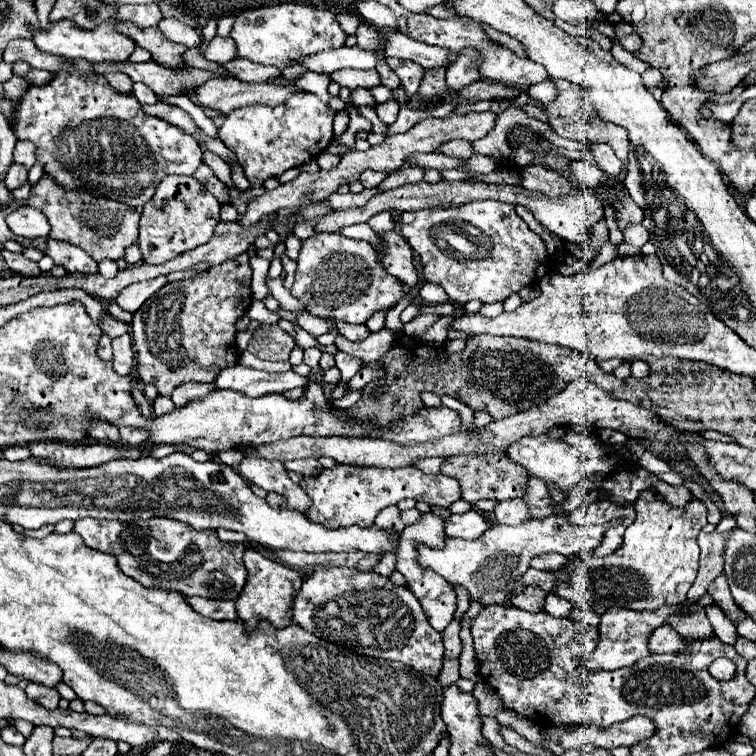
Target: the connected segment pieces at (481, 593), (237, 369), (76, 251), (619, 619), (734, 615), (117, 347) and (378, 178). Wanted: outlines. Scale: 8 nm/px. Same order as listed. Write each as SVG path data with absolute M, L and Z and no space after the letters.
M548 516L540 520L530 520L520 526L502 526L496 524L488 528L476 540L462 538L446 538L444 548L430 548L426 544L418 544L418 564L422 568L430 568L444 576L452 586L462 586L468 590L472 602L480 602L482 608L490 604L510 604L508 594L512 594L516 580L520 576L520 566L530 566L534 556L544 552L556 552L564 556L586 554L600 544L604 538L602 526L574 526L568 524L566 516Z
M238 364L232 368L224 368L224 372L220 372L220 376L216 378L214 386L244 392L248 396L262 396L270 392L284 392L296 386L306 388L312 380L314 380L312 376L298 376L292 370L284 374L272 374Z
M50 240L48 256L56 262L56 266L62 266L66 272L82 272L82 274L98 272L96 260L92 260L88 254L84 254L84 250L72 246L72 244Z
M614 606L608 608L602 618L600 618L600 640L598 646L592 654L584 656L580 660L580 666L588 672L596 672L596 670L618 670L624 666L632 666L636 660L648 656L648 636L654 632L654 628L658 628L660 624L666 624L668 616L676 610L678 606L660 606L656 610L630 610L630 608L622 608L622 606Z
M720 574L708 588L708 594L716 600L716 604L722 608L722 612L726 614L728 620L736 622L736 620L742 620L742 618L748 618L744 616L744 612L740 612L740 608L736 608L734 600L732 600L732 594L728 590L728 582L724 580L724 574Z
M124 334L120 338L112 340L112 348L114 348L114 370L120 376L130 374L132 366L134 366L134 348L132 348L132 338L130 334Z
M368 170L368 172L362 172L360 174L360 182L364 188L376 188L388 174L384 172L376 172L376 170Z

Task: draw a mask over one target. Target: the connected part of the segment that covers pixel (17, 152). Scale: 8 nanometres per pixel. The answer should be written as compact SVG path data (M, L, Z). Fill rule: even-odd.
M18 140L14 148L14 162L32 168L36 164L36 146L28 140Z

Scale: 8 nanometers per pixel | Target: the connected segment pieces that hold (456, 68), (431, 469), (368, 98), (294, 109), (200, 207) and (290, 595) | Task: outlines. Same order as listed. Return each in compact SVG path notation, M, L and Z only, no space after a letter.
M460 56L456 64L450 64L446 70L446 84L452 92L462 90L464 86L476 82L480 76L476 76L476 68L472 68L472 58L470 56Z
M426 458L426 460L412 462L412 466L416 466L418 470L424 470L426 474L438 474L440 472L440 464L442 464L442 458Z
M356 88L356 90L352 90L352 98L354 98L356 107L361 105L374 106L377 103L372 94L370 94L368 90L364 90L364 88Z
M302 92L300 96L288 98L280 108L254 104L232 110L220 126L218 136L238 156L252 186L262 186L266 178L276 178L322 154L332 142L332 122L334 110L324 106L314 94Z
M166 176L158 188L156 196L144 206L140 218L138 248L146 264L164 264L200 244L206 244L214 226L220 222L218 200L204 190L204 186L192 176Z
M248 548L244 552L244 566L248 570L248 578L236 600L236 612L244 620L246 628L248 630L256 628L260 620L268 620L276 628L288 626L292 622L292 618L290 618L292 616L292 600L302 586L300 574L284 564L278 564L278 562L262 556L260 552L256 552L252 548Z

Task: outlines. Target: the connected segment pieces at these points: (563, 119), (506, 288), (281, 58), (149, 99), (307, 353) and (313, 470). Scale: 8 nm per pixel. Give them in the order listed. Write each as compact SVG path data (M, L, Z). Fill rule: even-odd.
M556 80L556 88L558 88L558 98L554 104L550 104L546 108L548 112L548 122L554 128L554 132L562 138L570 138L570 140L580 140L580 142L606 142L612 146L612 150L616 152L616 156L628 164L628 134L624 132L624 128L616 128L616 124L604 124L596 112L582 112L580 110L580 96L584 92L580 92L580 88L572 88L568 82Z
M474 200L456 208L402 212L400 230L420 256L424 280L442 286L450 300L458 304L468 300L504 302L510 294L538 284L550 272L544 240L506 202Z
M282 2L240 12L232 28L232 38L238 46L240 58L248 58L258 64L270 64L284 70L290 64L304 60L306 56L344 46L348 36L330 10L312 8L298 2Z
M134 84L134 92L132 92L136 98L138 98L138 102L142 102L142 104L154 104L158 98L156 98L156 94L146 86L146 84Z
M310 347L304 350L303 362L311 368L319 367L319 360L322 352L317 347Z
M308 458L308 460L296 460L296 462L292 462L292 470L300 472L302 476L318 476L318 472L324 470L324 468L322 468L322 464L318 460Z

